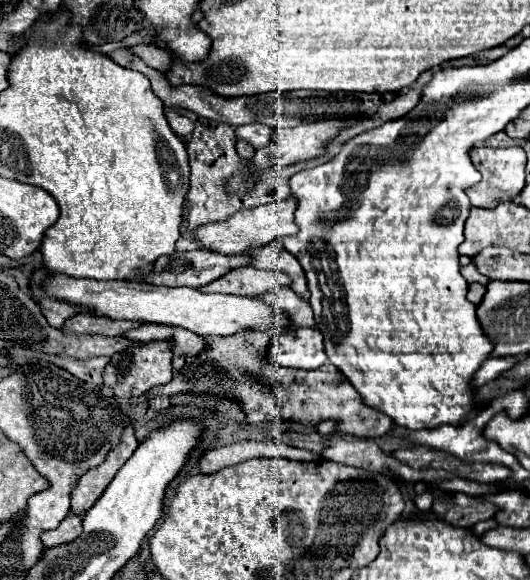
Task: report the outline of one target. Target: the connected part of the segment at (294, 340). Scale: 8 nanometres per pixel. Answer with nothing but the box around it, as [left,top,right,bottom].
[272,329,326,369]

